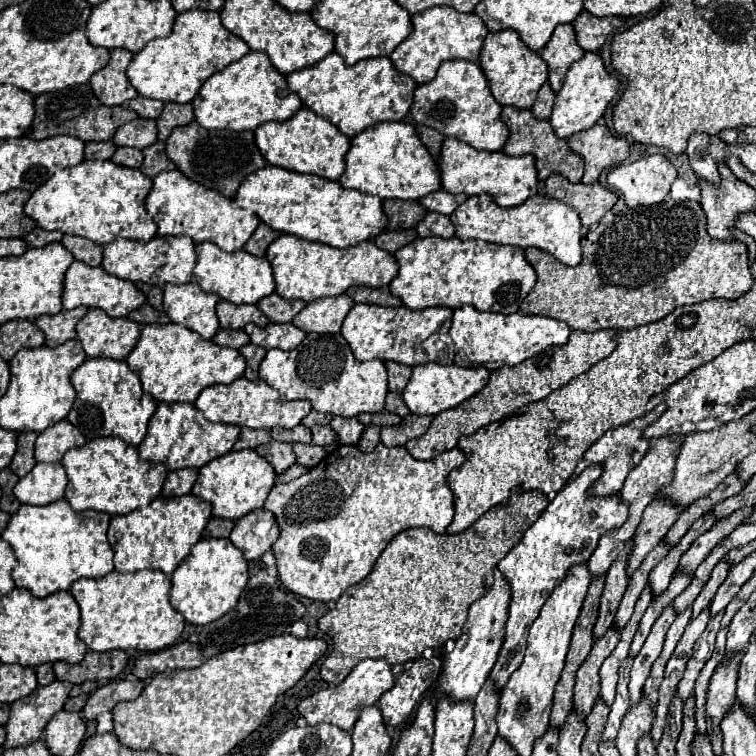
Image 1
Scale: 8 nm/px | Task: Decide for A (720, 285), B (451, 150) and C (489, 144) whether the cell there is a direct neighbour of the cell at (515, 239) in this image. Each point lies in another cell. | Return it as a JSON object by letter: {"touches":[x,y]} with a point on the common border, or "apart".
{"A":{"touches":[558,259]},"B":{"touches":[502,205]},"C":"apart"}

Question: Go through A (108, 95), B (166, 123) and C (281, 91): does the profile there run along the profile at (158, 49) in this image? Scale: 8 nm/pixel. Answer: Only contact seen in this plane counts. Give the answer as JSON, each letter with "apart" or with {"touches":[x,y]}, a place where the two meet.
{"A":{"touches":[126,69]},"B":{"touches":[178,102]},"C":{"touches":[217,71]}}

